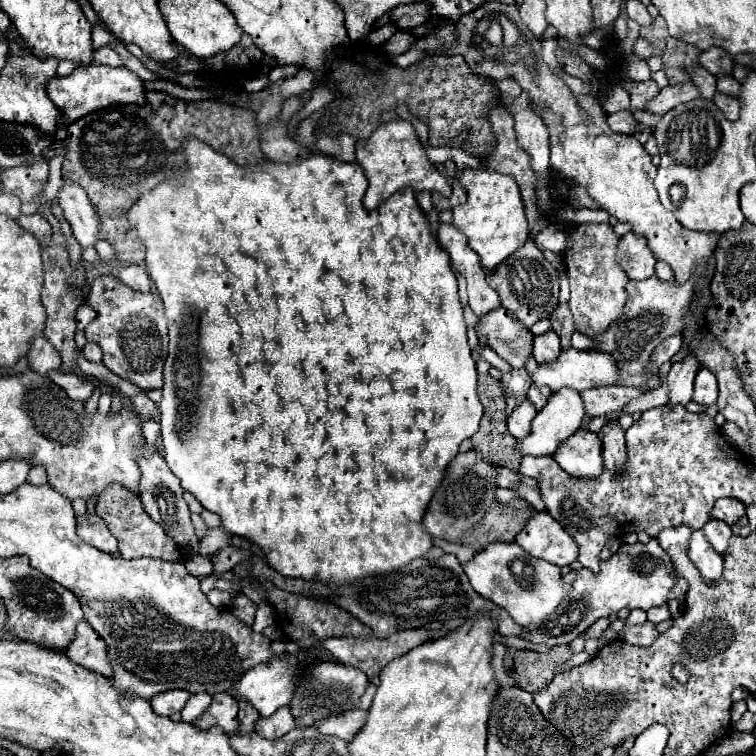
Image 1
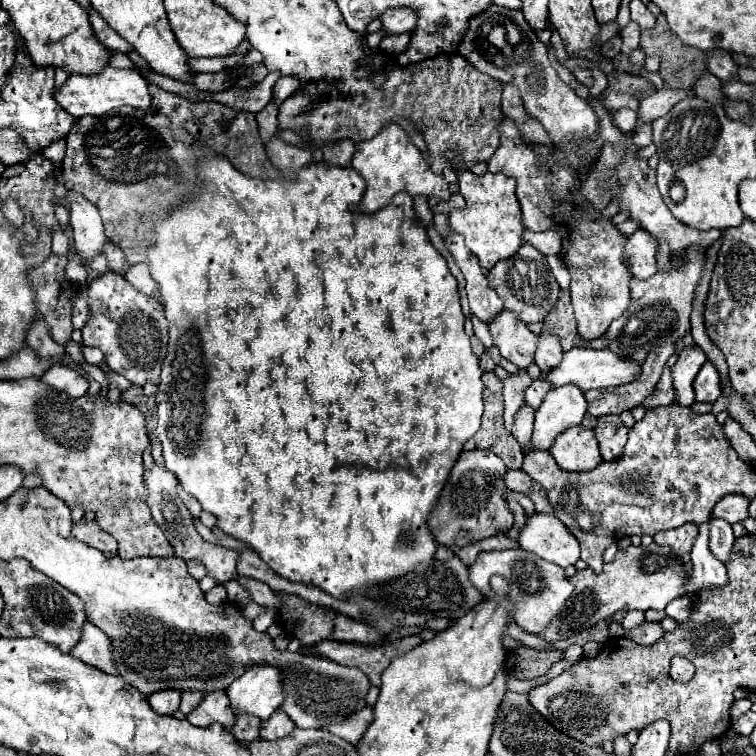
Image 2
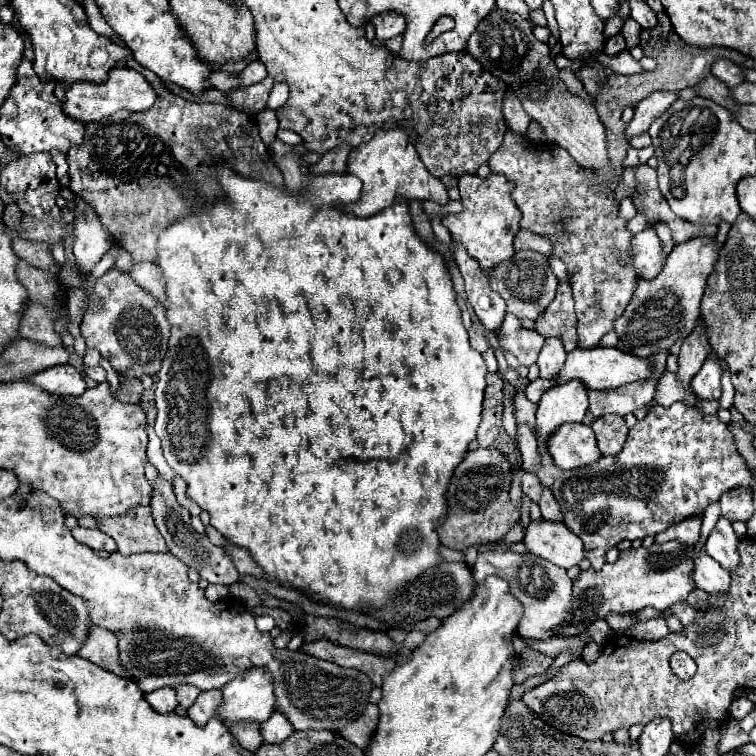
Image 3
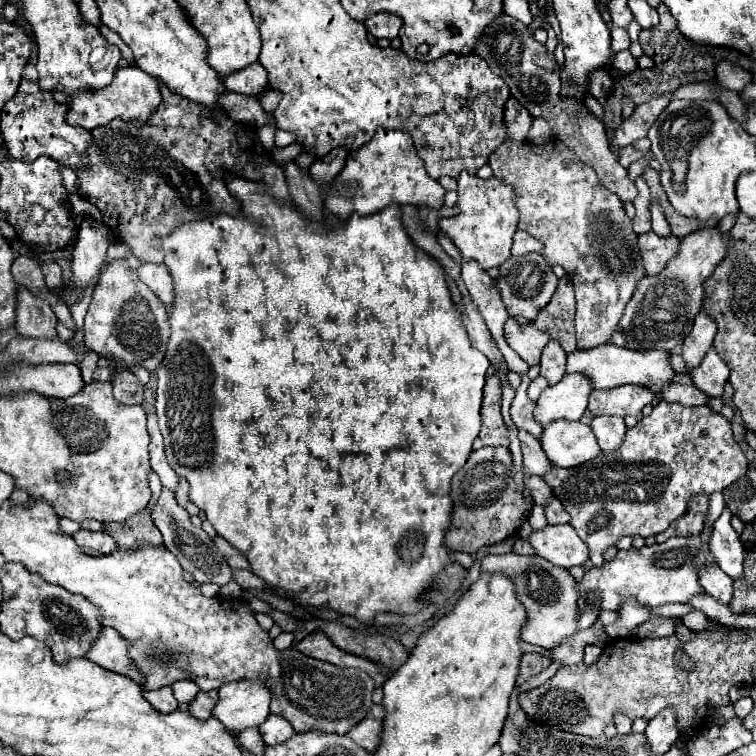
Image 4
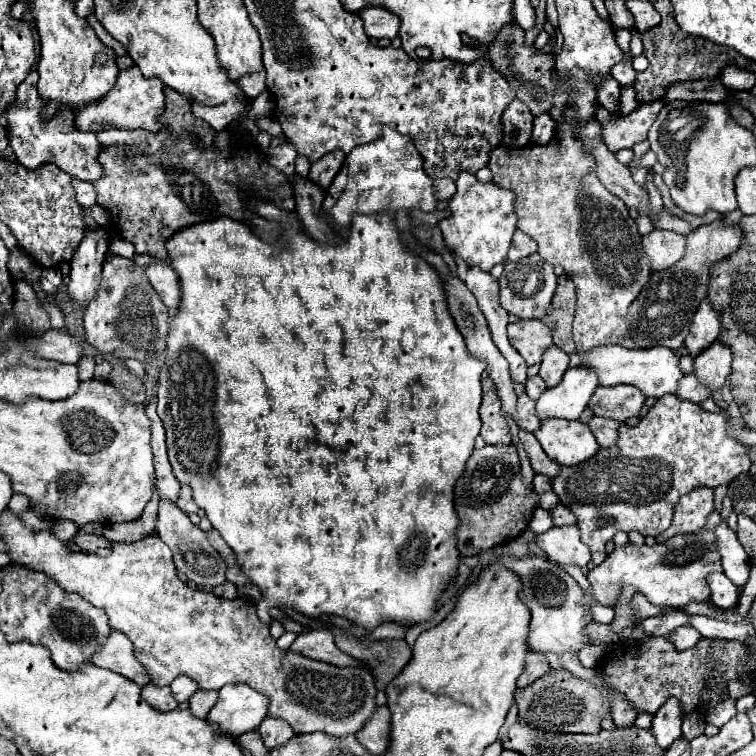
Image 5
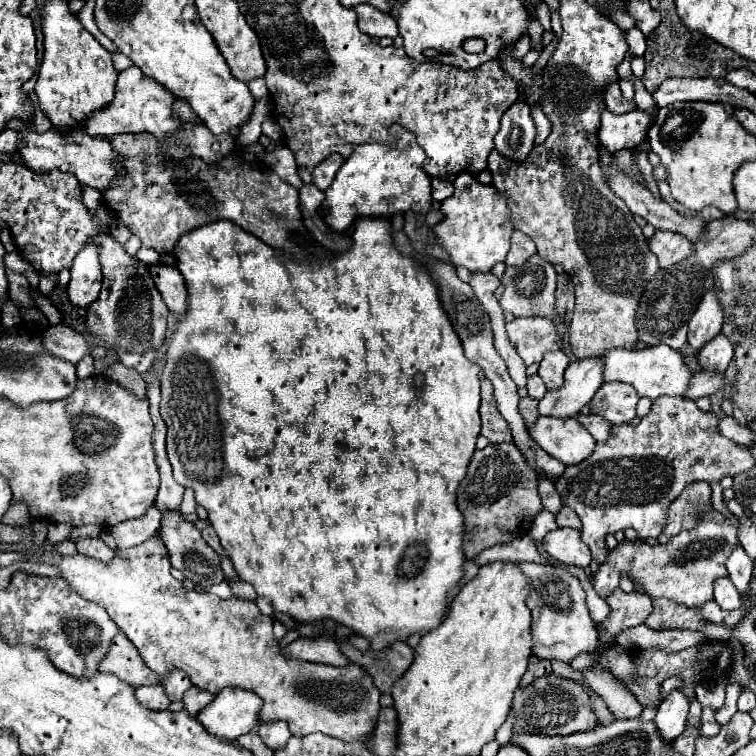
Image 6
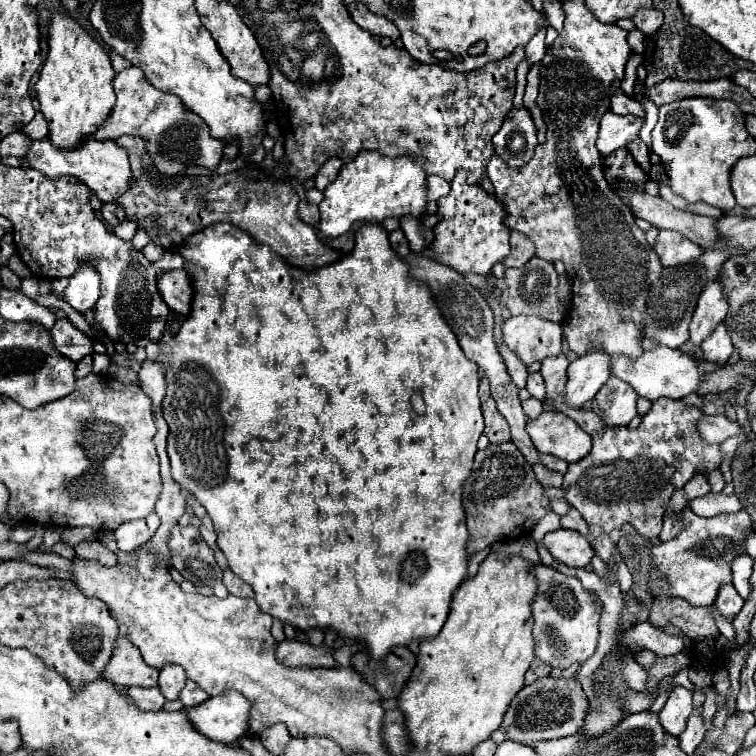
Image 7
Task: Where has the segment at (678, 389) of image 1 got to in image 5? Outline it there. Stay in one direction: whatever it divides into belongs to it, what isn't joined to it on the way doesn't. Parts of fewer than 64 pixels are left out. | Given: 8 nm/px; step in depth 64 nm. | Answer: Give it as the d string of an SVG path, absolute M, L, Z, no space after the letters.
M704 300L692 320L692 326L690 326L690 332L684 340L684 346L688 350L688 356L696 358L702 350L706 350L712 340L718 338L718 332L720 332L720 320L718 320L718 314L714 312L714 308L710 306L708 300Z

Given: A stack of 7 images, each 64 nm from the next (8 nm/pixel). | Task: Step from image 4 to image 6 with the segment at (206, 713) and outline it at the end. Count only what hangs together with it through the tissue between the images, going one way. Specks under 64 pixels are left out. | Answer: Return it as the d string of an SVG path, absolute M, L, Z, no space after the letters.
M194 686L192 690L188 690L184 694L184 706L190 712L190 716L198 716L214 698L216 698L216 694L206 692L206 690L200 690L200 688Z

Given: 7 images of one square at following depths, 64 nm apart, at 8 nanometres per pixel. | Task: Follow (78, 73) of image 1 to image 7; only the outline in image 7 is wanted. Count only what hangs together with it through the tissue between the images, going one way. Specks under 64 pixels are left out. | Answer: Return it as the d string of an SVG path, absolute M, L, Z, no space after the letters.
M130 66L124 72L116 74L114 92L116 104L108 114L108 120L98 126L94 134L96 140L116 140L122 134L146 138L150 156L154 156L154 166L166 176L174 176L190 164L204 166L210 170L214 170L220 164L222 150L228 142L212 138L206 122L200 116L186 110L174 94L154 88L140 68Z

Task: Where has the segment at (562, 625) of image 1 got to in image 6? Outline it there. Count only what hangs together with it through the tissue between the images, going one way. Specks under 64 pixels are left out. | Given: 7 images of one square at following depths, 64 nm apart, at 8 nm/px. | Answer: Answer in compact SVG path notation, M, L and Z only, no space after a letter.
M712 512L696 524L696 528L680 532L666 544L648 546L646 542L622 542L606 558L606 562L592 576L594 588L598 588L600 598L608 598L620 582L622 574L628 574L630 580L640 582L644 592L652 598L668 598L684 606L700 606L712 600L712 582L720 576L726 576L724 560L728 552L738 544L736 538L738 518L728 520L720 512Z

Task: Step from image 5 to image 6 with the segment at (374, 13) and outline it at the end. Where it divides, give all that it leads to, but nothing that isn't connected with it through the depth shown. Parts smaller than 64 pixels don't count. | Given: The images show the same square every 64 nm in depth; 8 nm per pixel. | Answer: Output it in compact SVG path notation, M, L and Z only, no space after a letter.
M360 4L354 8L356 16L358 16L358 26L360 30L364 30L368 36L388 36L388 38L396 38L398 36L398 24L392 16L376 10L370 4Z

